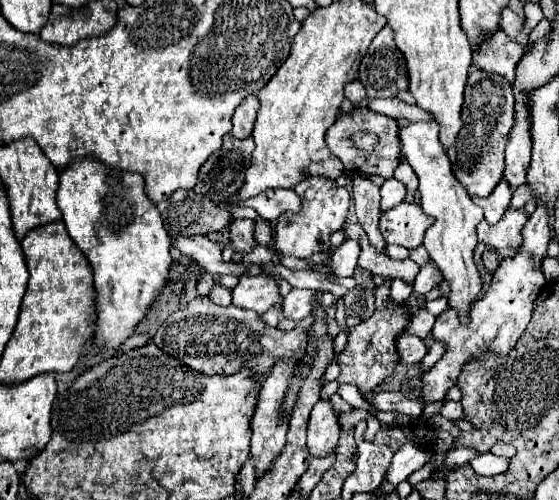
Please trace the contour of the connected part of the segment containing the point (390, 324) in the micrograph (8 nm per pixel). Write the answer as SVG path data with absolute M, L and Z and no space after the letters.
M392 300L388 304L386 310L382 312L374 312L372 318L368 318L368 322L362 322L360 326L352 328L348 334L348 346L344 348L344 352L338 358L338 364L342 368L338 382L352 382L354 386L358 386L358 392L362 396L372 394L376 390L376 386L380 386L384 382L384 378L388 378L396 364L398 364L398 352L396 352L396 336L406 330L410 318L404 306L394 306Z

